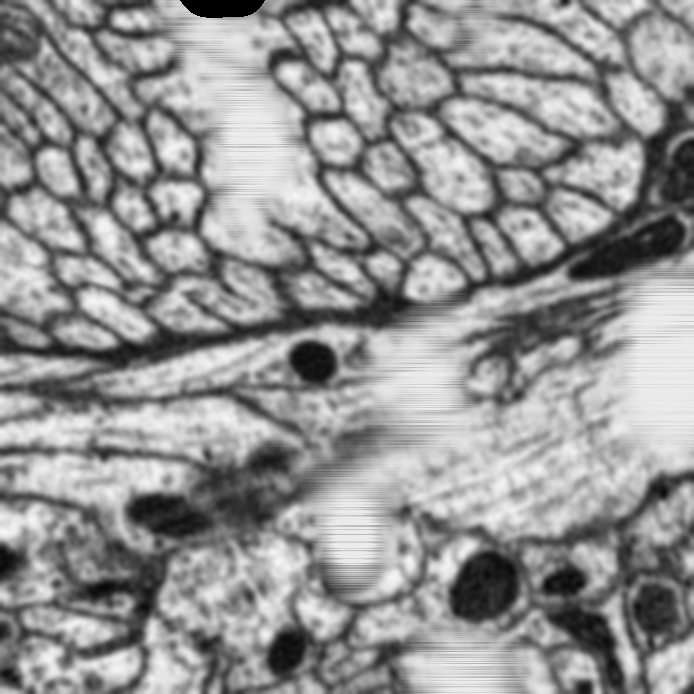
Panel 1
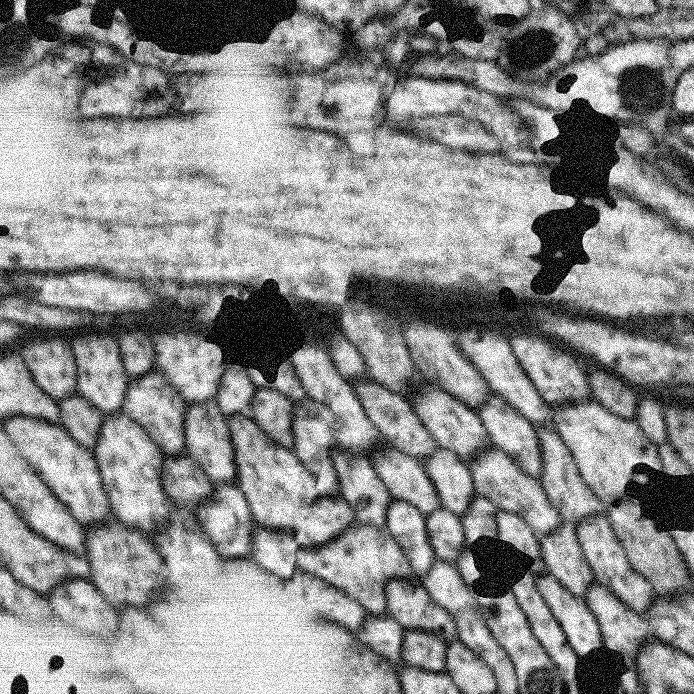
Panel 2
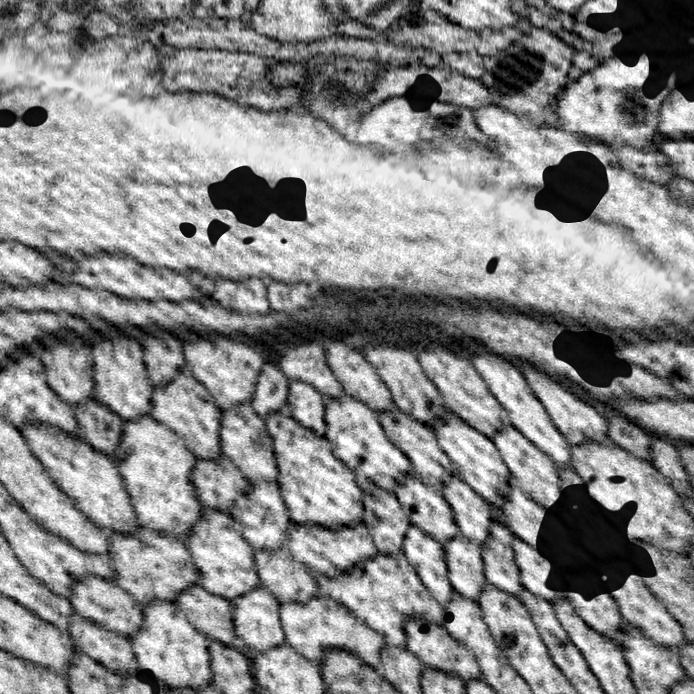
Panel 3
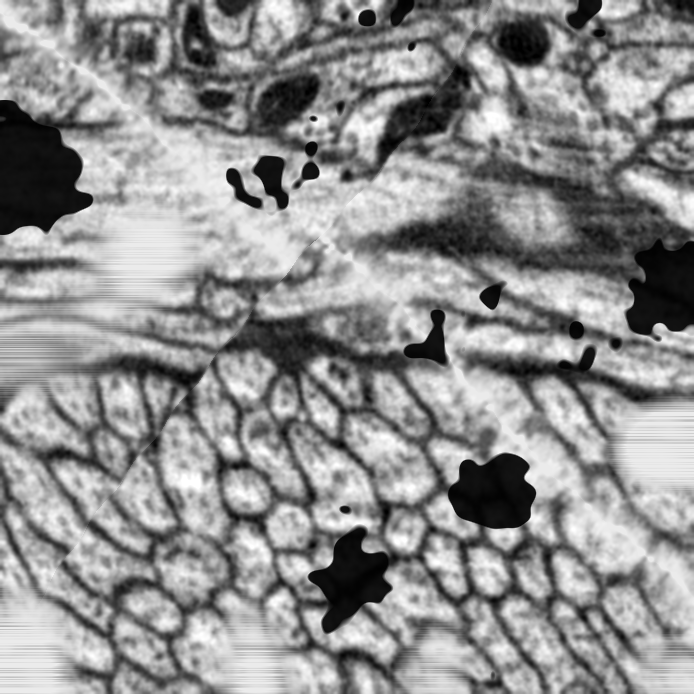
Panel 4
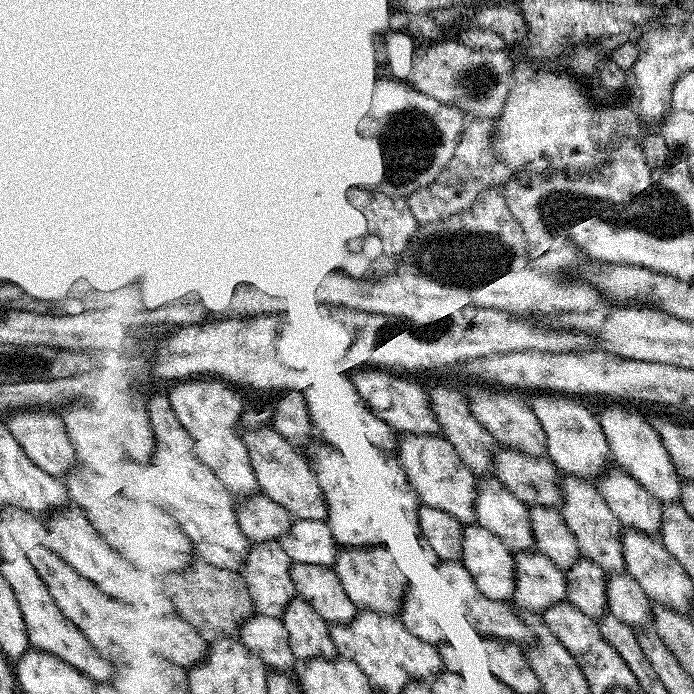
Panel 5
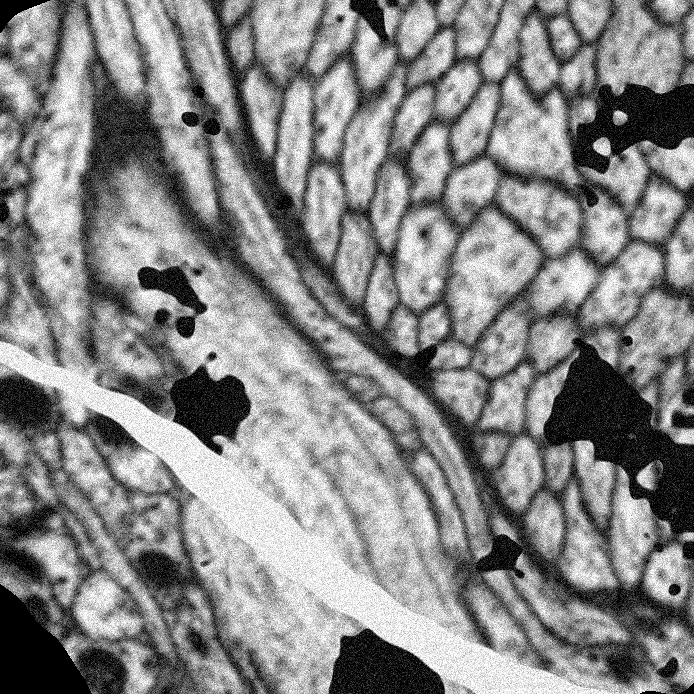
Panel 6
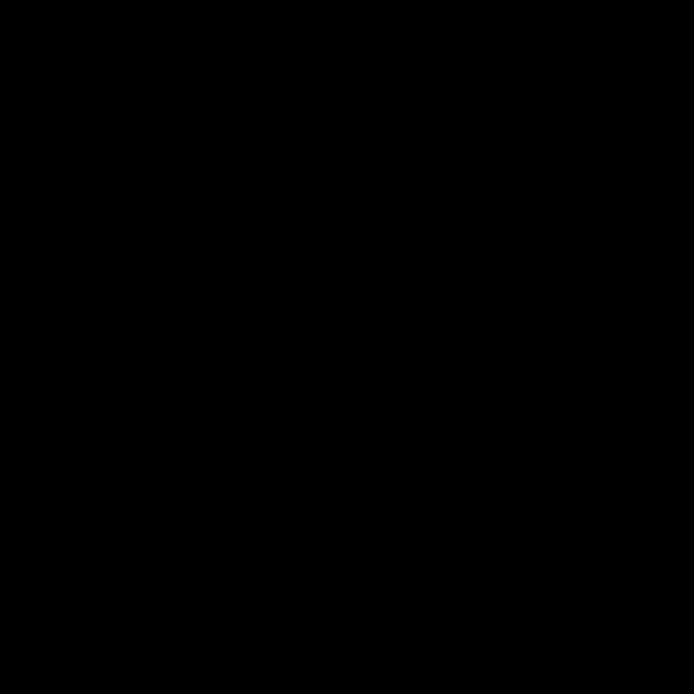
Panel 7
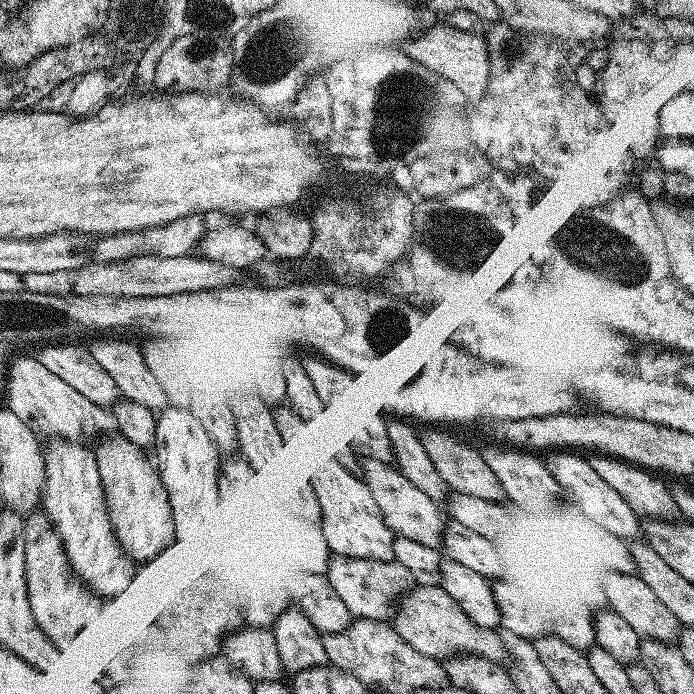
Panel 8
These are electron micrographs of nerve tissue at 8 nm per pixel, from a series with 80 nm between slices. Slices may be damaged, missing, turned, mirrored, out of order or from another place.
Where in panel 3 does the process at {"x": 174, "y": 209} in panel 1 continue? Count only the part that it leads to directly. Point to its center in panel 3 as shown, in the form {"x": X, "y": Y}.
{"x": 427, "y": 505}

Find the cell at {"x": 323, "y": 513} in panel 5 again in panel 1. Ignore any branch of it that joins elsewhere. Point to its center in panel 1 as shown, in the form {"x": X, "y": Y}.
{"x": 395, "y": 232}

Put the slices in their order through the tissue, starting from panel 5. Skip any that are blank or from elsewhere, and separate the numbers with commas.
5, 8, 1, 4, 6, 3, 2

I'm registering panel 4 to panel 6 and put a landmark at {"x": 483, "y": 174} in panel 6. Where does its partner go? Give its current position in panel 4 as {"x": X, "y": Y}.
{"x": 397, "y": 538}

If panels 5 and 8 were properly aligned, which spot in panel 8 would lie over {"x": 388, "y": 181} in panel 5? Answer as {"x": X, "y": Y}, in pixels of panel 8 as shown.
{"x": 382, "y": 151}

